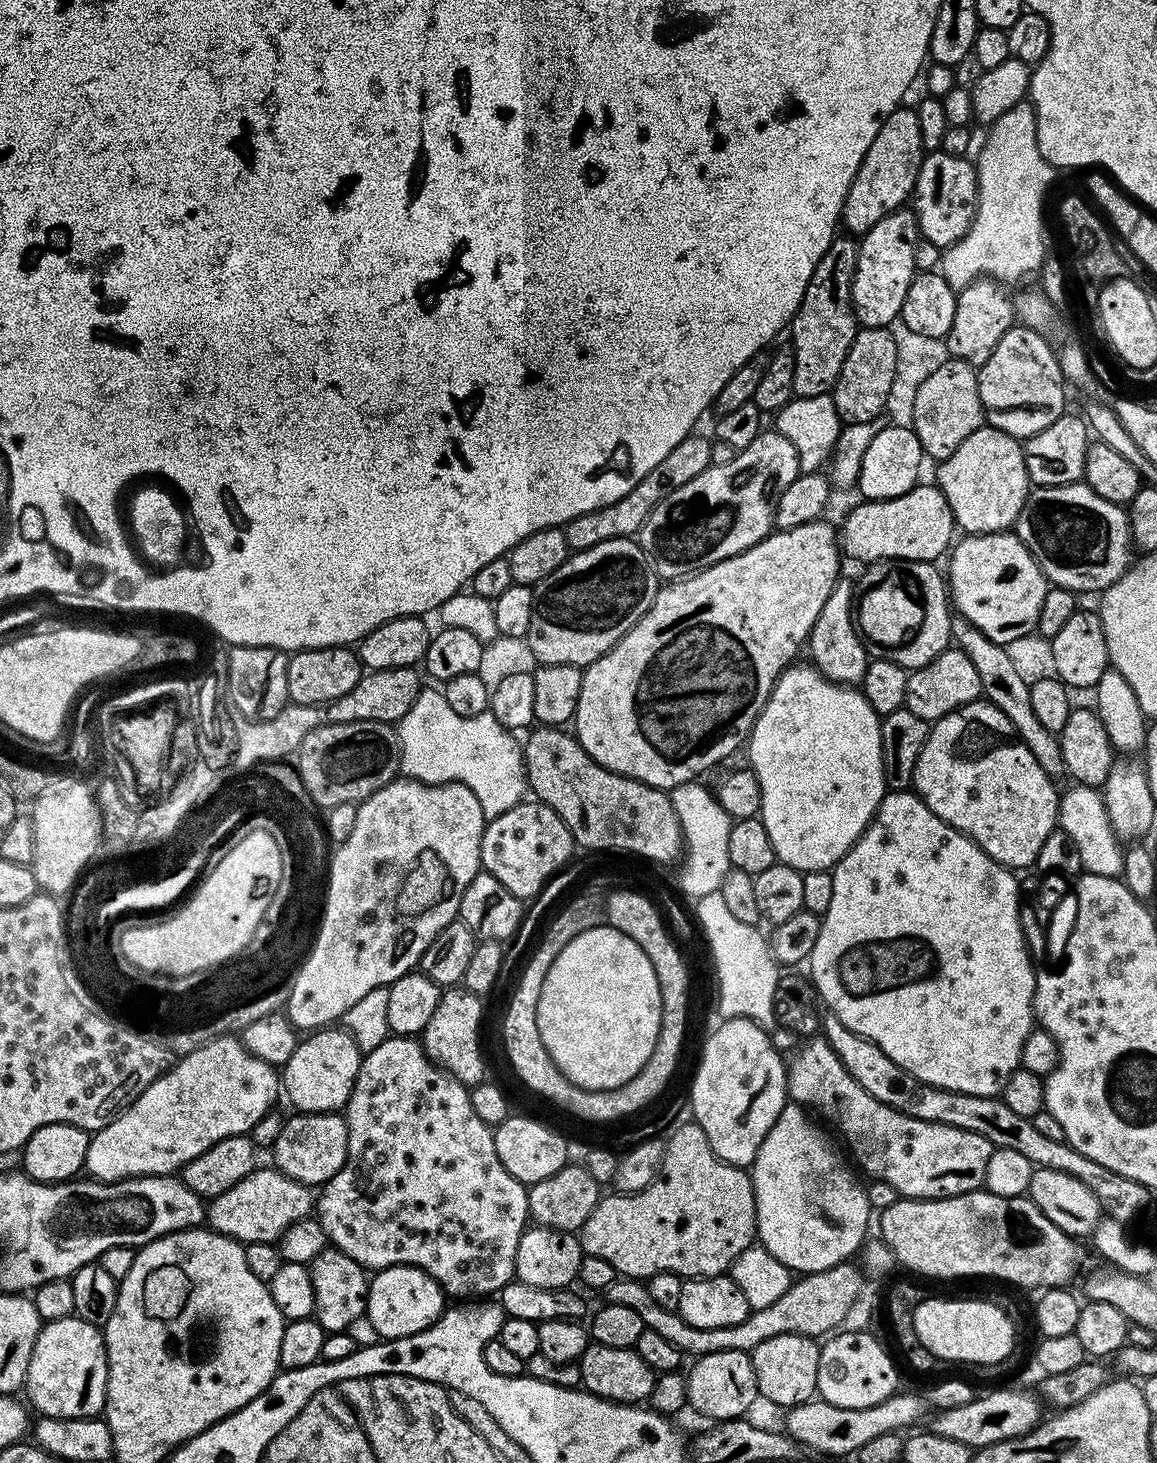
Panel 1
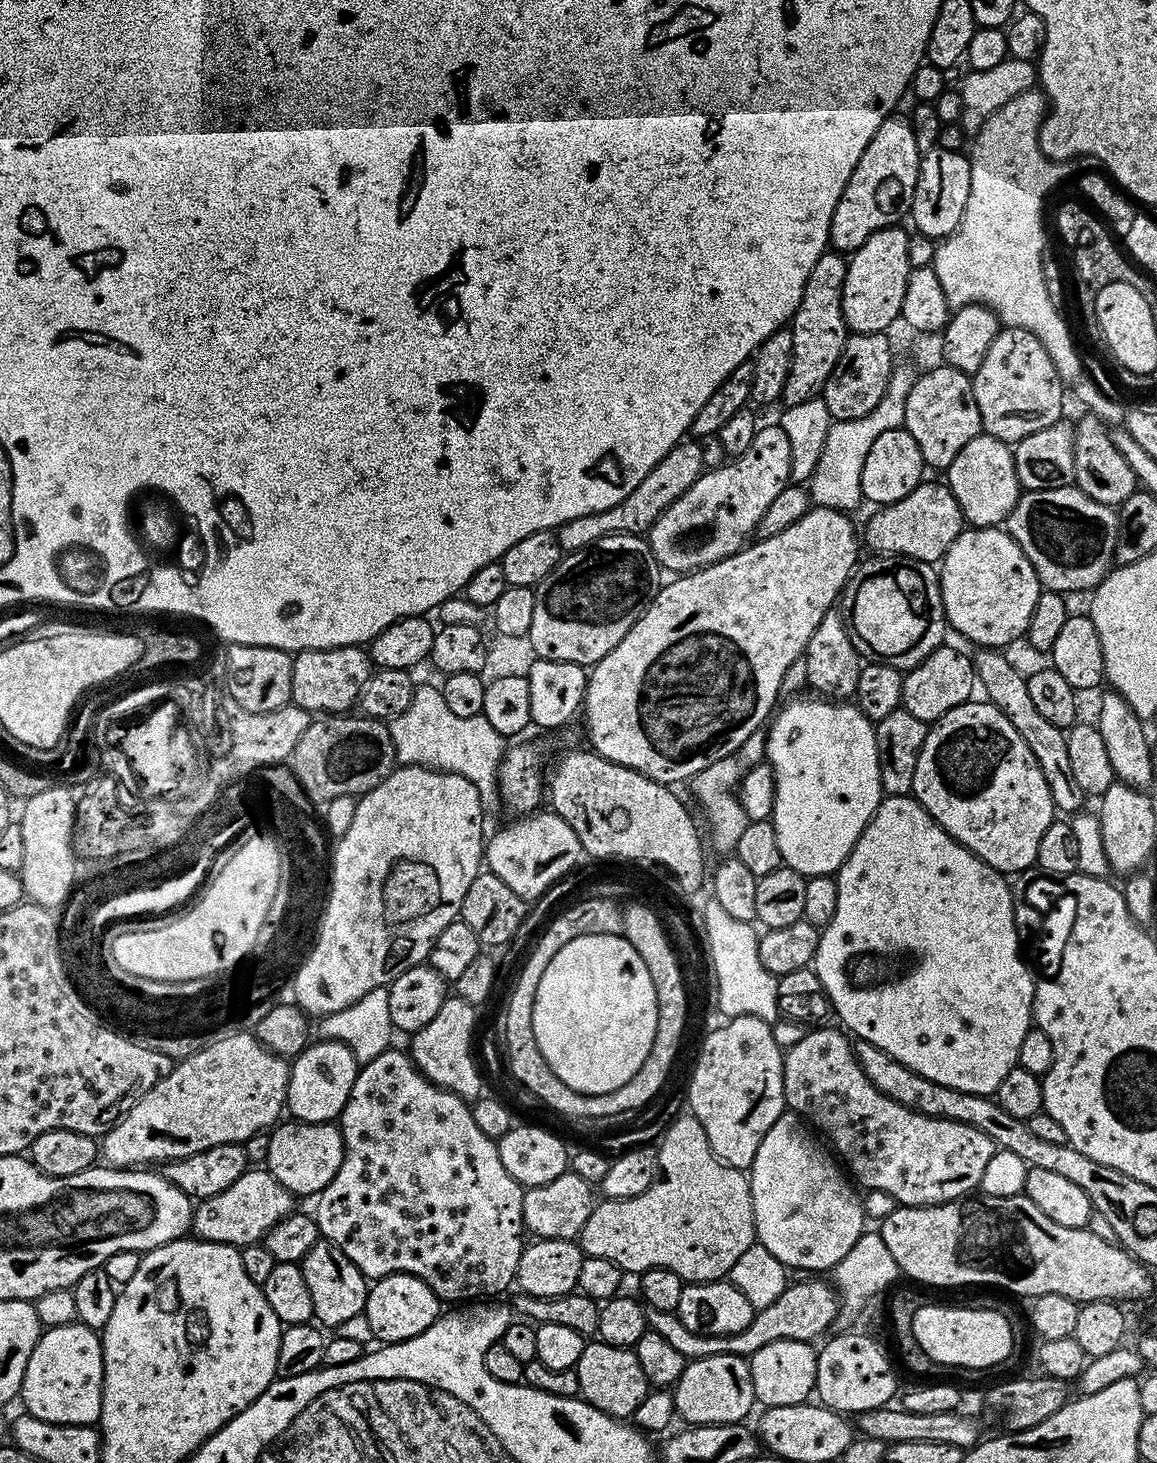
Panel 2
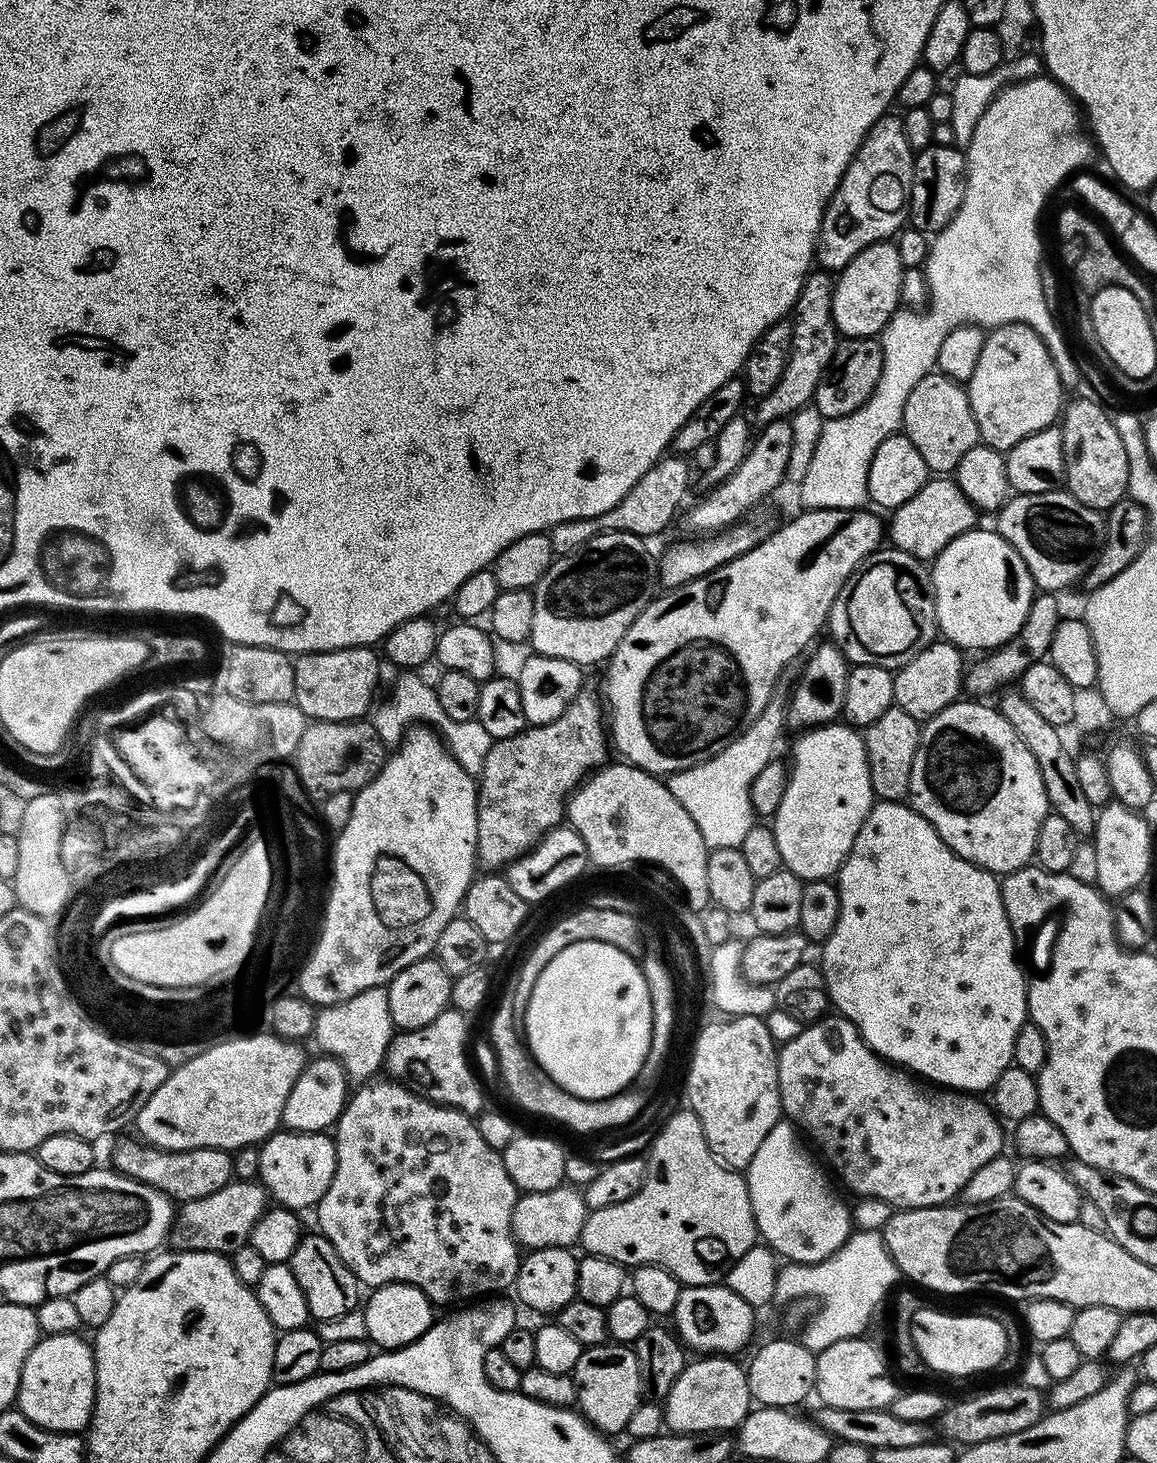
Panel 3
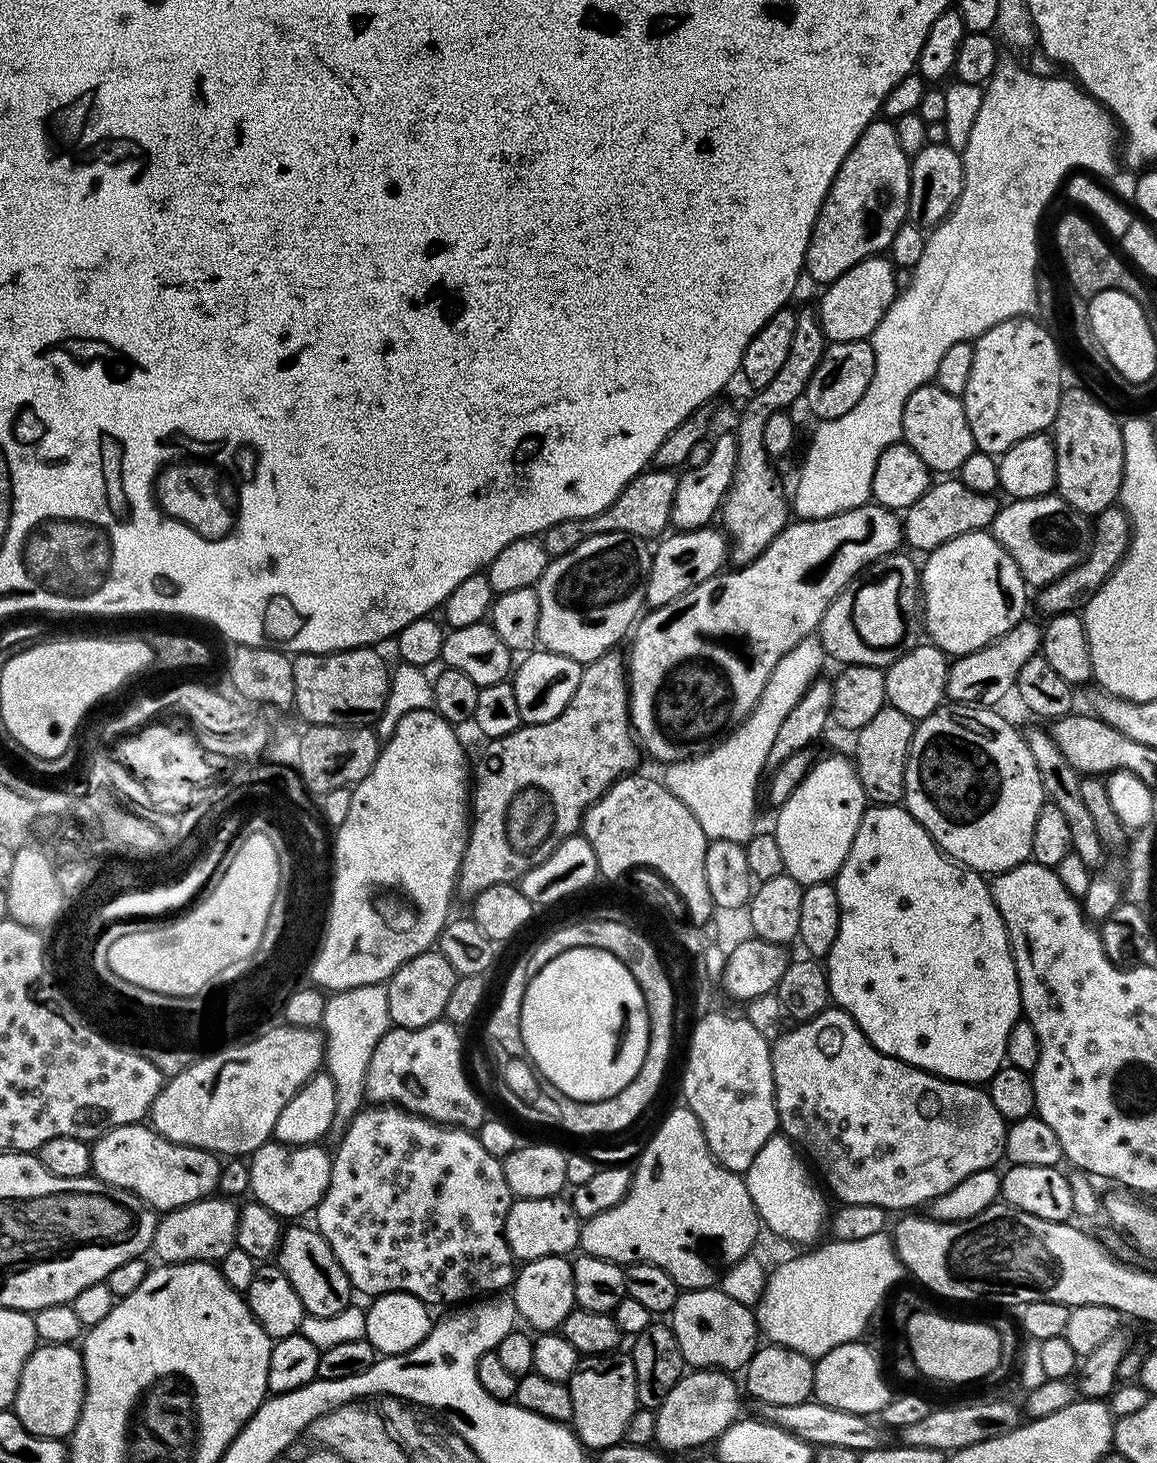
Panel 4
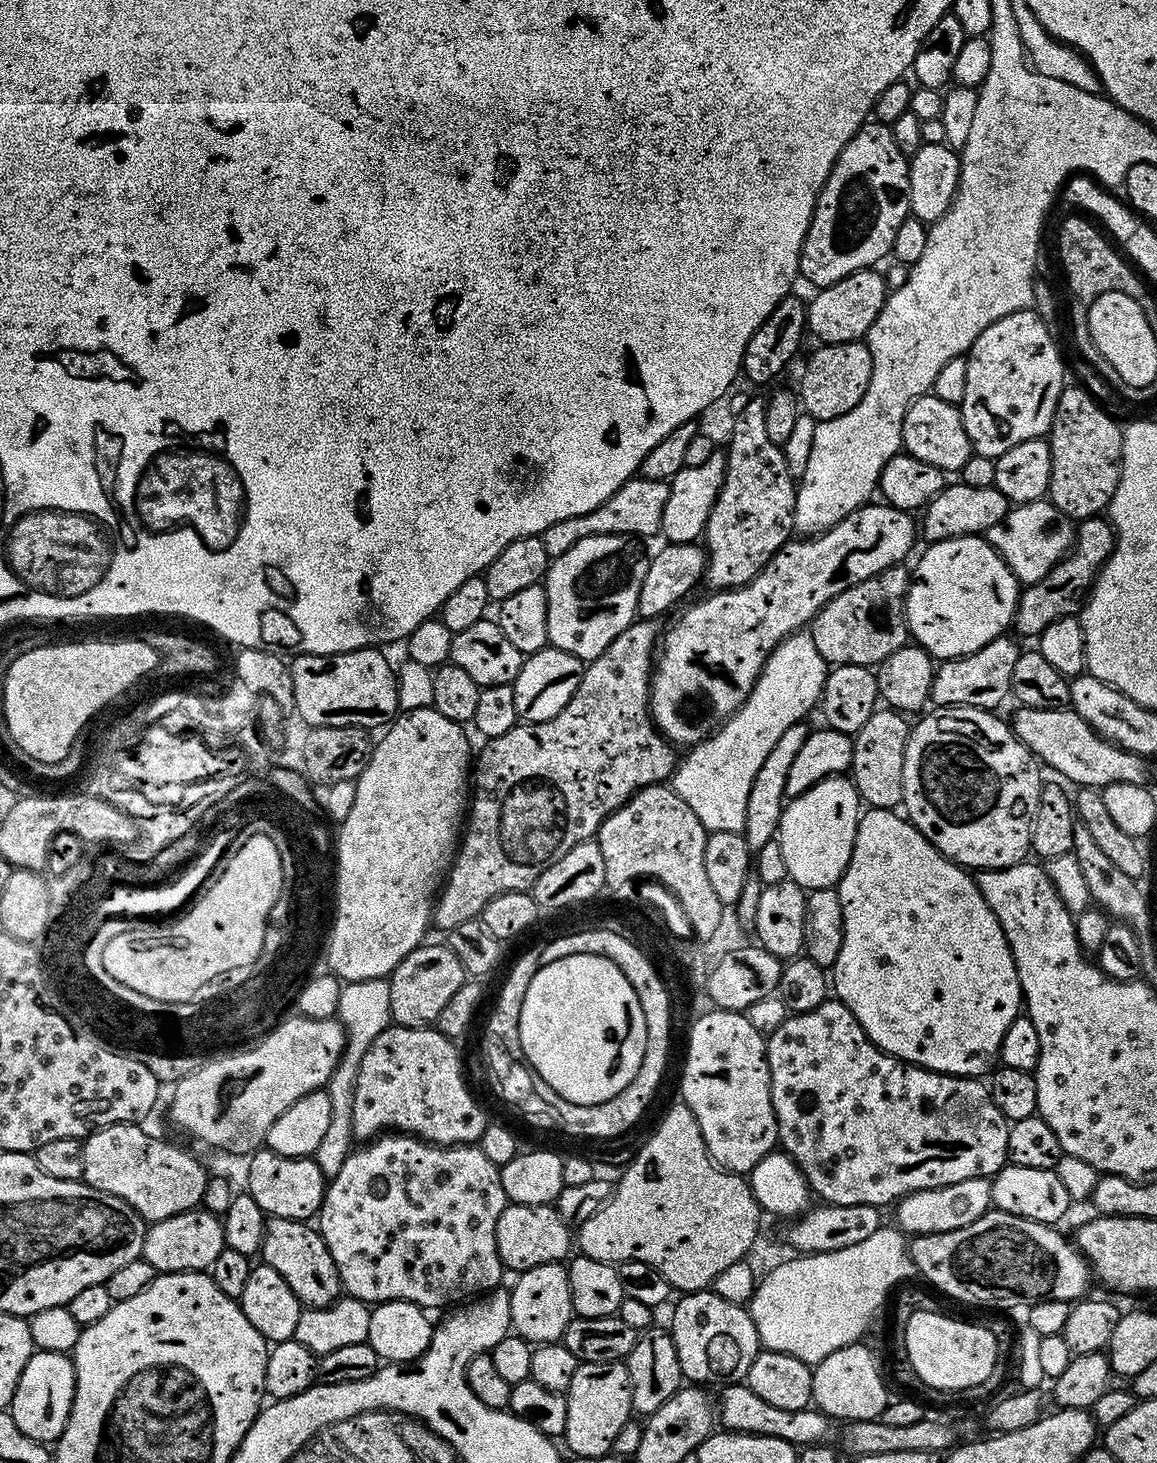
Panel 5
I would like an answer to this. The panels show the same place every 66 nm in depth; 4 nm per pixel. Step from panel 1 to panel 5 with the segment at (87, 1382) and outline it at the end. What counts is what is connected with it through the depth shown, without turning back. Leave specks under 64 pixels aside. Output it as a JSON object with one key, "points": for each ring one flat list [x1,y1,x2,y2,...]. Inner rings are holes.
{"points":[[33,1351,18,1378,10,1405,18,1430,22,1430,26,1438,34,1438,45,1446,59,1440,68,1424,75,1393,76,1366,73,1357,62,1352]]}

